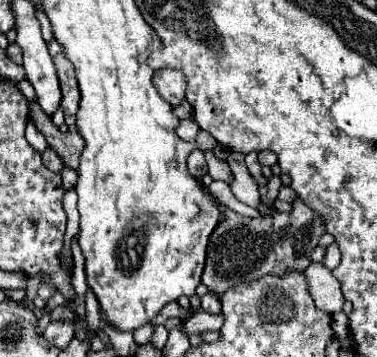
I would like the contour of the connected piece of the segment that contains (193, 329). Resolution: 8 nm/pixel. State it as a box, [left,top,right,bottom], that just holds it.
[186,309,224,333]

